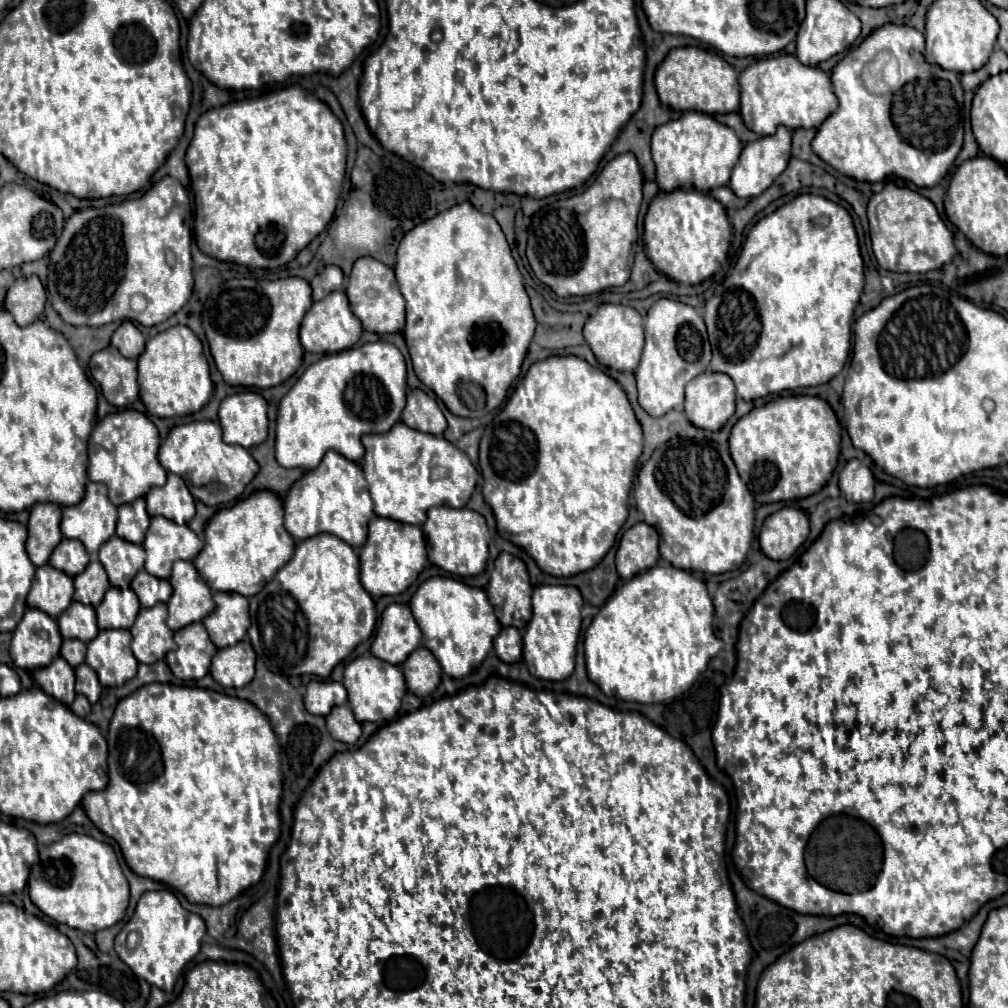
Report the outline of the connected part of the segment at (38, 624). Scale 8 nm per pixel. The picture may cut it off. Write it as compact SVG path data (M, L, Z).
M29 608L13 630L9 654L15 666L35 670L51 664L51 660L59 656L61 642L57 622L49 614Z

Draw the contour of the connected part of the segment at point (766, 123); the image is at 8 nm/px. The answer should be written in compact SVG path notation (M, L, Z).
M793 54L765 56L753 62L739 74L739 84L741 84L739 114L745 126L759 136L775 132L779 124L787 126L789 130L819 128L819 124L839 106L829 76L819 66L801 64Z

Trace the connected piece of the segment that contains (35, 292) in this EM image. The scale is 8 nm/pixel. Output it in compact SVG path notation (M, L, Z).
M21 276L7 290L9 306L5 298L5 310L9 310L19 326L27 326L39 318L45 306L45 288L37 276Z

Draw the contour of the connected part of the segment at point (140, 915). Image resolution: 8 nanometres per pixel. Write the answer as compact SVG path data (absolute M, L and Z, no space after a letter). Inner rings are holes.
M153 890L141 896L141 900L137 902L135 914L125 924L125 928L117 934L115 952L139 978L147 980L149 984L155 984L161 990L171 992L183 966L199 952L203 934L205 934L205 924L201 916L189 914L187 910L183 910L183 906L179 904L173 892ZM129 932L139 934L139 944L133 950L127 948L125 944Z

